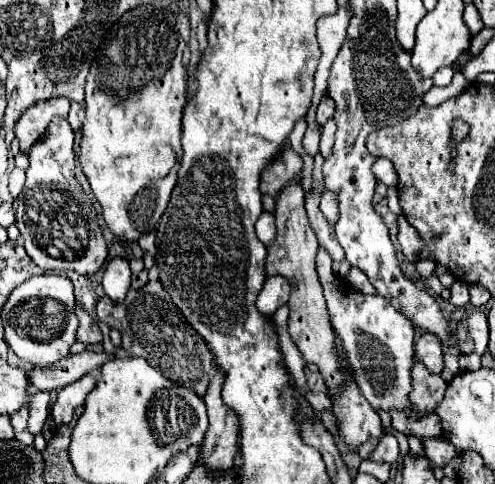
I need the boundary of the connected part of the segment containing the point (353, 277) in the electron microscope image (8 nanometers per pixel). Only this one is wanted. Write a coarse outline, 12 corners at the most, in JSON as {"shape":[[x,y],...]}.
{"shape":[[356,266],[350,268],[346,282],[362,294],[378,294],[368,276]]}

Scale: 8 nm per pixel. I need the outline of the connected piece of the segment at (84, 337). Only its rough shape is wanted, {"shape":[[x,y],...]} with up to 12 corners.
{"shape":[[76,306],[80,320],[78,340],[84,344],[102,342],[102,332],[88,312]]}

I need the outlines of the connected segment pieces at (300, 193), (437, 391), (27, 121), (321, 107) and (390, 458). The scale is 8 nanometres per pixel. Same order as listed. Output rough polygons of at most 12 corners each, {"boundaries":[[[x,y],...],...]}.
{"boundaries":[[[292,182],[276,196],[266,274],[290,280],[288,330],[326,386],[340,384],[316,274],[318,238]],[[414,356],[410,402],[416,418],[444,400],[446,382]],[[62,96],[26,108],[16,122],[20,150],[28,152],[52,118],[66,118]],[[326,96],[318,104],[316,122],[324,126],[334,116],[332,98]],[[384,434],[372,452],[374,462],[398,462],[394,434]]]}

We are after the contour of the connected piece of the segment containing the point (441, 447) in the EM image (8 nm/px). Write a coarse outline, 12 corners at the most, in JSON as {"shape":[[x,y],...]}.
{"shape":[[422,438],[424,454],[438,468],[444,468],[456,448],[444,438]]}

